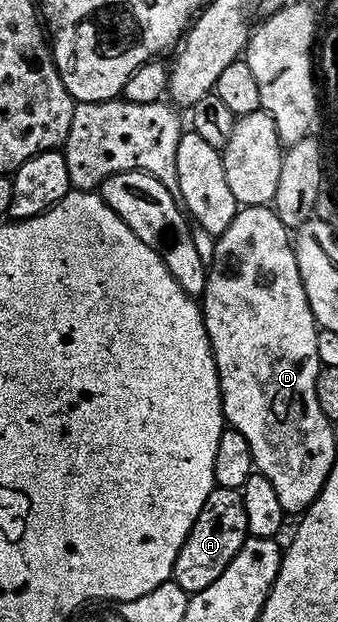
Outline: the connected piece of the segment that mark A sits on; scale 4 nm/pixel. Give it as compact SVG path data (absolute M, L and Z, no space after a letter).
M214 487L208 498L204 498L204 506L200 506L200 514L196 514L196 522L192 522L186 541L176 554L172 579L188 594L204 590L204 586L212 586L212 582L216 582L216 578L224 574L228 562L236 558L247 538L248 514L244 514L241 491L236 488Z

